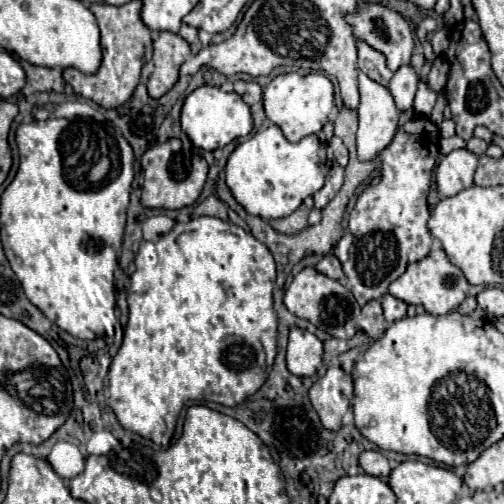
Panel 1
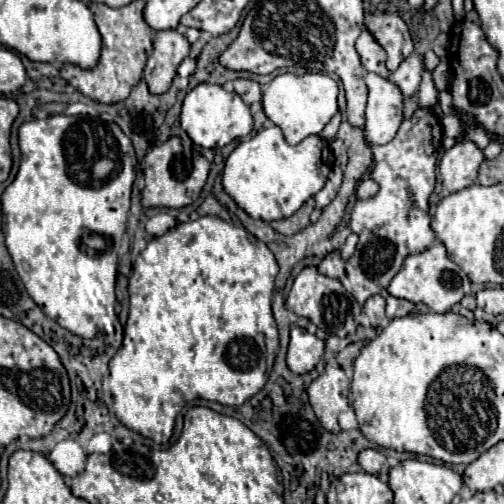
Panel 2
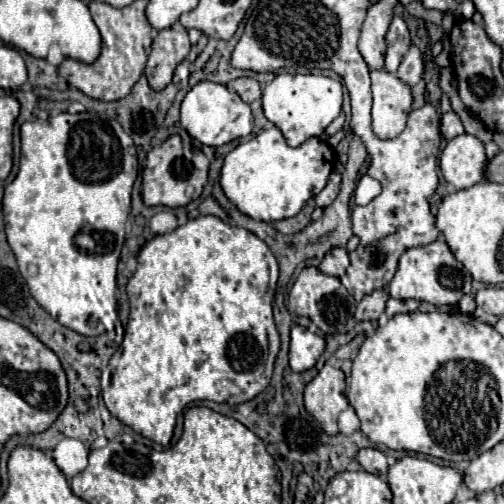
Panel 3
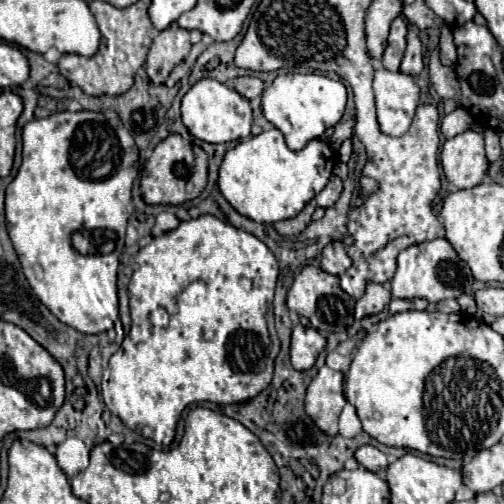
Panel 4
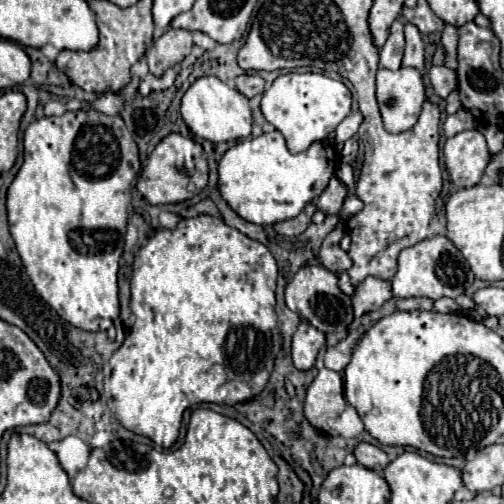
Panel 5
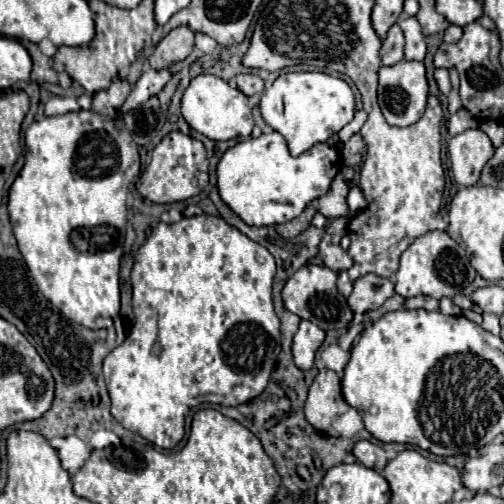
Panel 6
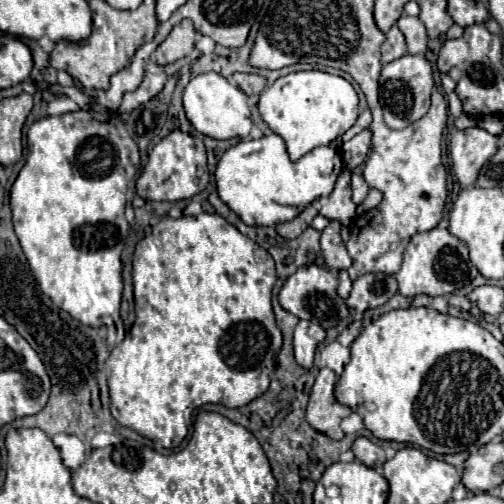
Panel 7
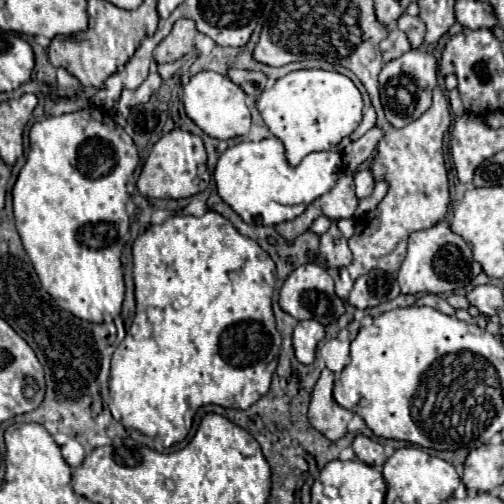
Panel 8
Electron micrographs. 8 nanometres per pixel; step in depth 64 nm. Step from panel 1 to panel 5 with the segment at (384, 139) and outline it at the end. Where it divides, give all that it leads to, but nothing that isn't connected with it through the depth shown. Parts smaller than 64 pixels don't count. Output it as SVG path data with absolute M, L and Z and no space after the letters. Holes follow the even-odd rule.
M380 68L376 74L376 98L388 132L400 134L412 128L426 100L420 70Z

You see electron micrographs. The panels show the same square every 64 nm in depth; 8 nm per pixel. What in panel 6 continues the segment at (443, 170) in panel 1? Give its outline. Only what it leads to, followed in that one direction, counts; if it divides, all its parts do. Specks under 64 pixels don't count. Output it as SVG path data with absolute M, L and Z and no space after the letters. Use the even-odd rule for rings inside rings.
M466 130L448 140L448 158L456 184L474 186L484 164L492 158L490 138L482 130Z

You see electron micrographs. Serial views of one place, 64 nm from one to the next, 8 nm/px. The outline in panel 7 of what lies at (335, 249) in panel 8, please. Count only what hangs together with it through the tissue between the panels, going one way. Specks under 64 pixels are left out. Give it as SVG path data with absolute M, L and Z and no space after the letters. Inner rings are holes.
M330 220L328 228L322 232L322 238L320 238L322 256L330 270L344 270L352 266L352 258L340 238L340 230L342 230L342 224L338 220Z

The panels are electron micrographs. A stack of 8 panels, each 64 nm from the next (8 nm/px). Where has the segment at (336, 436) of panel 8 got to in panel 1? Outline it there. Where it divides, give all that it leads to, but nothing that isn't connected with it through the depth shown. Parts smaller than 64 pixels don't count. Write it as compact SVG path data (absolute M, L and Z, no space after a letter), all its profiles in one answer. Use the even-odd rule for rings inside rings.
M330 364L328 372L310 388L310 402L328 430L340 430L342 416L350 408L350 398L352 378L338 364Z

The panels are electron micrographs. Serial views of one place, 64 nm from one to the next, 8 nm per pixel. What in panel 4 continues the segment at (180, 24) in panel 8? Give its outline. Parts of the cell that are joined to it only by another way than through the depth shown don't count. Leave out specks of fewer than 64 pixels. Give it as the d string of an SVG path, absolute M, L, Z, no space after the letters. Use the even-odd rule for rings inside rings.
M170 26L162 30L150 46L148 60L146 60L146 72L152 84L160 86L168 80L172 68L180 64L188 52L190 52L190 32L182 30L178 26Z

